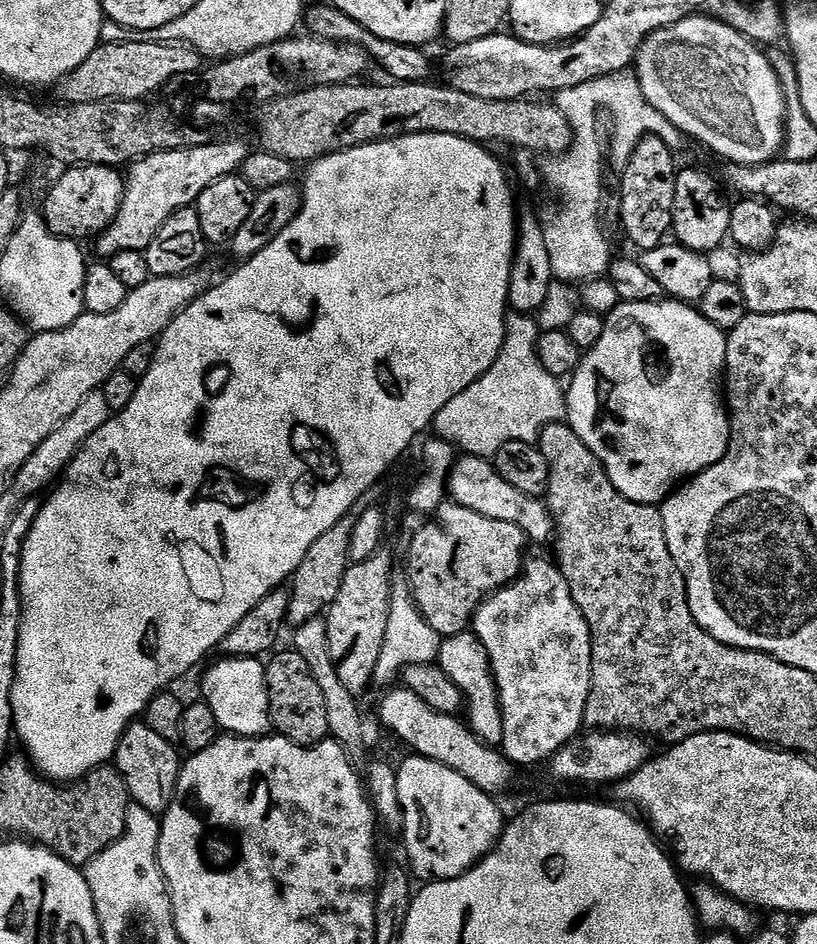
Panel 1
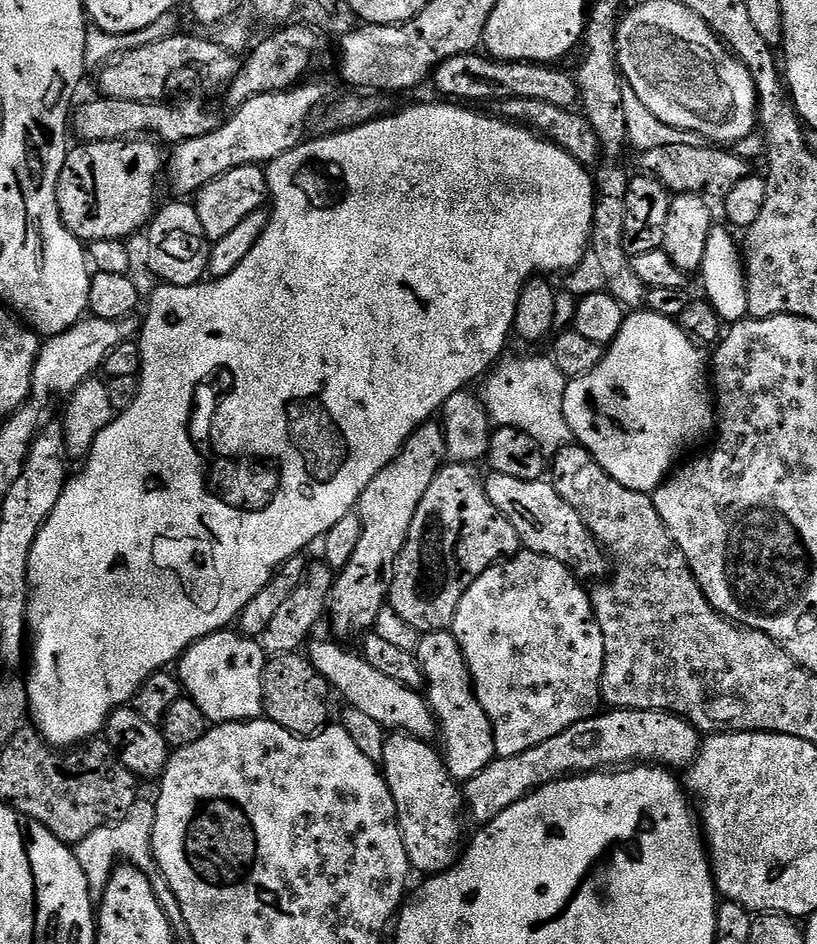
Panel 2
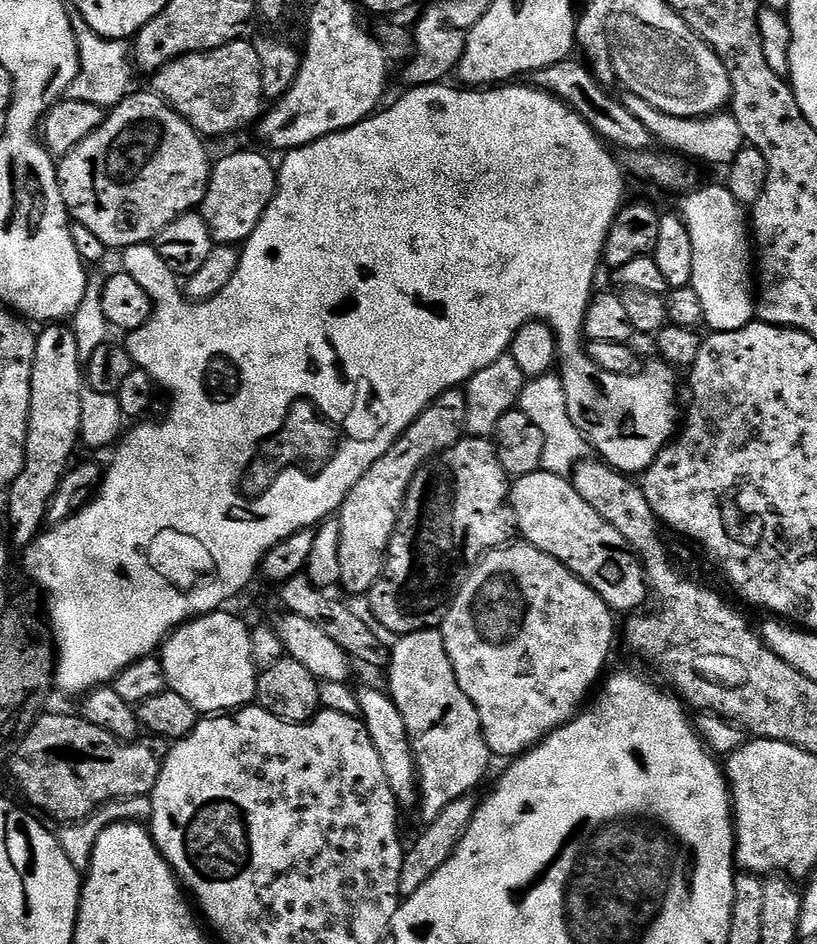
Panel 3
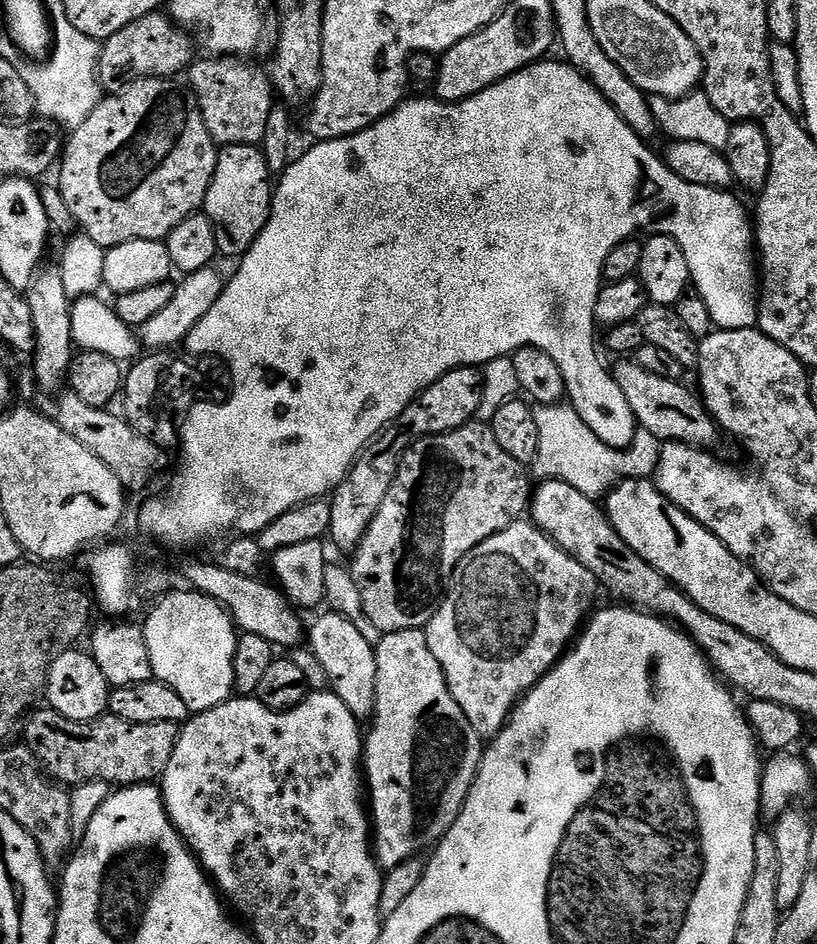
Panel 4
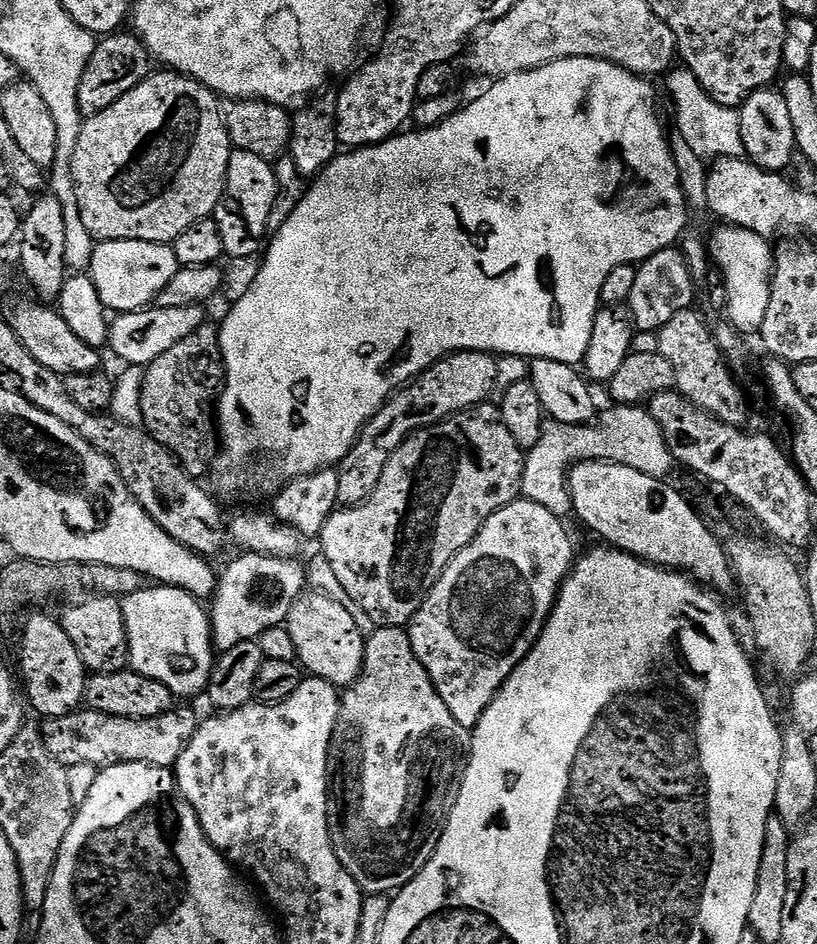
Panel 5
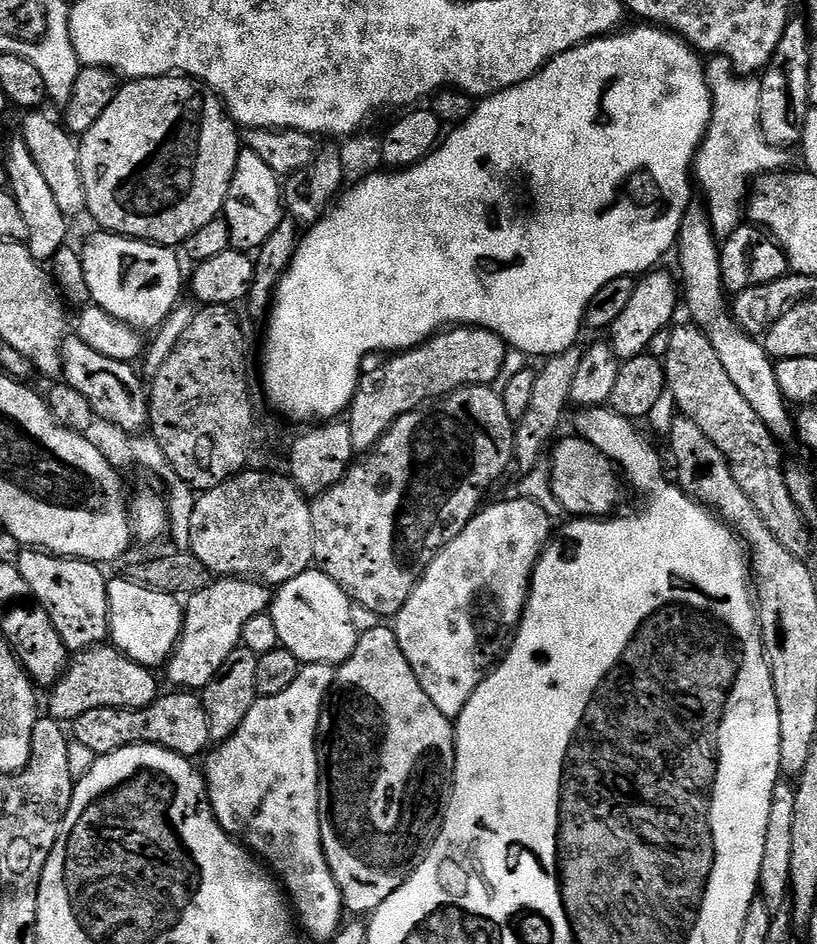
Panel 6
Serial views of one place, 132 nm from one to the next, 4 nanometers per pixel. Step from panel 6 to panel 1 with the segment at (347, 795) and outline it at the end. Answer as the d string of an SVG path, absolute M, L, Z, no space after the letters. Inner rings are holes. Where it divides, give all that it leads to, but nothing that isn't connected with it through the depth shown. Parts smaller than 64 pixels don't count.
M471 630L445 636L440 642L438 663L440 669L450 678L450 682L454 682L458 690L462 690L466 705L466 723L472 733L483 744L489 744L491 748L500 748L504 742L502 706L496 689L496 679L490 666L490 658L486 654L486 646L482 646L480 639Z

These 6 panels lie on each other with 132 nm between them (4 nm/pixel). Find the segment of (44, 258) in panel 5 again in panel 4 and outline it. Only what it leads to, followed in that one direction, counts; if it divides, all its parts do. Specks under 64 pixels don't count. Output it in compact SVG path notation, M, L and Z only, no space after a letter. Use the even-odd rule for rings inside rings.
M45 267L27 289L26 297L30 306L33 328L36 331L36 372L34 379L41 389L55 393L65 387L69 368L74 359L72 343L71 318L73 297L66 294L66 286L62 286L62 274L55 267Z

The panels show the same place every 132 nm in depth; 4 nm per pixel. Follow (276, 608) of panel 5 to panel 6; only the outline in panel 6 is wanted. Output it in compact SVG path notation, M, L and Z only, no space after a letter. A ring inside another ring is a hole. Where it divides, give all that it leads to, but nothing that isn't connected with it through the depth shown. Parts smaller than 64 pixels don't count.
M216 578L208 587L187 597L183 605L184 629L176 649L166 661L168 680L180 690L203 690L218 674L222 662L241 643L244 627L250 618L265 615L273 593L263 583L243 578Z

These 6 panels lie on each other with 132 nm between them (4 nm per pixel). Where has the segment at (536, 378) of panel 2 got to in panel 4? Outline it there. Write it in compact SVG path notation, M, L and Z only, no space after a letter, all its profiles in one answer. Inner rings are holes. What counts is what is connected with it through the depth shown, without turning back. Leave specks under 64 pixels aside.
M571 403L542 404L535 409L535 413L538 422L538 454L534 461L534 472L536 468L541 481L561 480L574 486L574 490L580 491L581 494L586 494L586 498L600 502L623 480L646 480L655 477L662 444L654 438L654 434L643 430L637 431L632 447L621 450L602 442L602 438L598 438L598 434L594 434L594 430L590 430L590 426L582 422L582 418Z

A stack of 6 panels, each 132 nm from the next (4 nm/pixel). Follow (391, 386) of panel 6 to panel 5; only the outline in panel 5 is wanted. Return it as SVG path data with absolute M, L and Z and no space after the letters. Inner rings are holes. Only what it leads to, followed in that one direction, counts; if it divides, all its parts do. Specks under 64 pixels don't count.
M453 352L451 356L444 356L434 366L430 366L428 371L417 376L412 383L405 384L403 388L397 390L368 419L366 426L360 431L360 437L356 439L355 446L348 451L346 458L340 461L338 465L338 498L340 504L351 506L370 498L370 494L374 490L374 486L378 486L378 482L382 478L382 470L386 470L394 450L398 450L398 446L402 446L402 442L418 429L428 428L432 424L440 424L448 416L491 401L492 392L498 382L497 361L497 357L491 352Z

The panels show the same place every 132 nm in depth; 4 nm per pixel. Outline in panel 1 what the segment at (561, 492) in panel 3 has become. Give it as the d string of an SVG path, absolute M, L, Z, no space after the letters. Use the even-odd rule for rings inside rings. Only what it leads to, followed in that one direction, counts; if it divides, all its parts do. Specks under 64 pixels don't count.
M461 455L455 461L448 475L447 495L451 503L466 506L466 510L474 510L474 514L482 514L482 518L494 518L498 522L511 522L518 526L529 541L537 540L544 544L553 539L554 525L548 505L539 496L522 494L522 490L510 486L502 474L498 474L495 463L483 456Z

